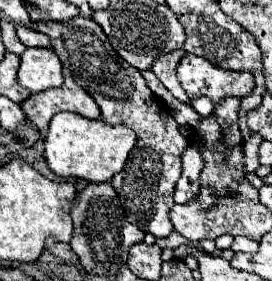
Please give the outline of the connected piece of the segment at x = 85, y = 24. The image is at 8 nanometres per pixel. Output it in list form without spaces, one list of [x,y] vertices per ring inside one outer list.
[[[78,16],[66,24],[38,22],[32,24],[32,28],[50,36],[52,50],[58,54],[60,62],[100,106],[102,122],[112,126],[124,124],[138,134],[136,148],[130,152],[122,174],[112,178],[112,184],[116,188],[116,194],[120,196],[130,224],[138,226],[142,232],[154,234],[156,238],[170,236],[174,232],[168,218],[168,212],[174,206],[172,192],[182,172],[180,162],[184,148],[188,148],[188,138],[180,134],[178,122],[174,120],[170,110],[164,110],[158,98],[154,100],[154,94],[146,86],[140,70],[136,70],[116,54],[116,50],[108,44],[106,34],[94,20]]]

